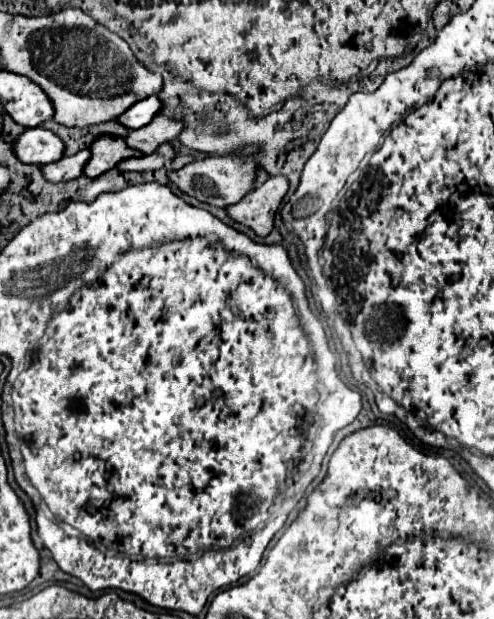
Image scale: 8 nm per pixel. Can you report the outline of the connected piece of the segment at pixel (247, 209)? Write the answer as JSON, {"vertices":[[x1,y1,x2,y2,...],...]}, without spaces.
{"vertices":[[271,176,265,184,243,196,243,200,237,204,231,204,231,208,227,206,225,210,235,222,251,228,257,236,267,236,273,228,273,214,287,194,287,188,289,182,285,176]]}

